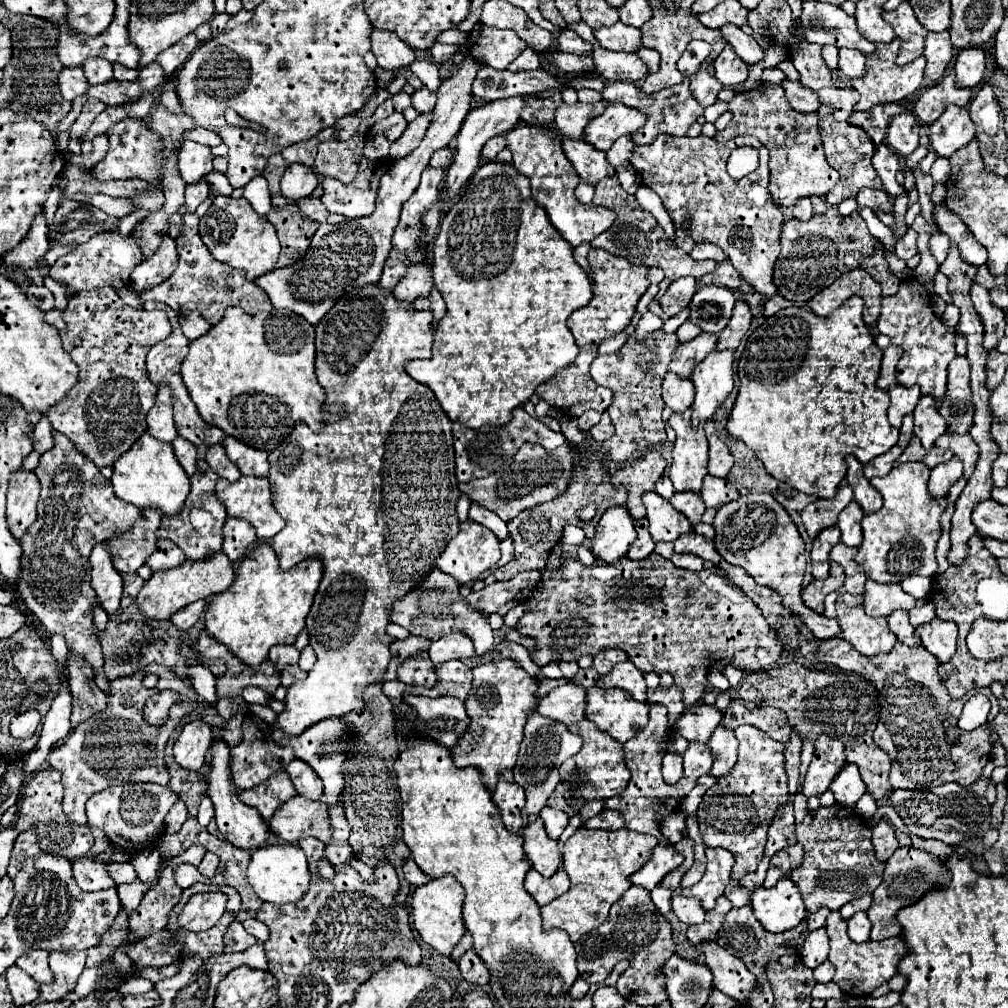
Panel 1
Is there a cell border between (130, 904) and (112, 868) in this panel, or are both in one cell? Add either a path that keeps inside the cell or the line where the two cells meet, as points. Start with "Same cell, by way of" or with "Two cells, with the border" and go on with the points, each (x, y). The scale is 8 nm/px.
Two cells, with the border (117, 886), (131, 883), (131, 881), (134, 881), (138, 876)

